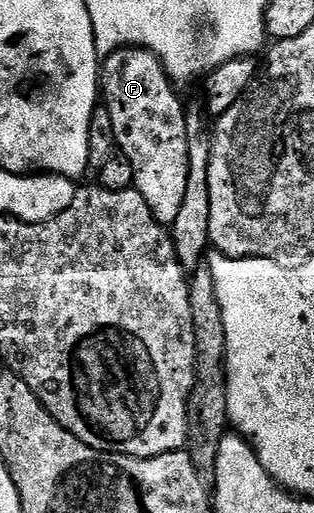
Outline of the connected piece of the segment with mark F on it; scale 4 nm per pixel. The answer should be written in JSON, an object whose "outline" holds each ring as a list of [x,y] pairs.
{"outline":[[[120,48],[114,54],[103,57],[102,67],[100,70],[100,82],[102,85],[102,104],[103,107],[110,110],[110,118],[114,121],[114,138],[116,139],[116,147],[130,162],[130,166],[134,166],[134,187],[138,194],[142,194],[142,198],[146,198],[146,206],[150,206],[150,210],[154,214],[154,218],[159,224],[171,226],[174,218],[178,218],[182,201],[186,195],[186,178],[188,177],[188,139],[186,138],[186,108],[180,105],[180,100],[176,97],[173,81],[169,80],[166,70],[162,66],[162,62],[153,54],[147,52],[145,48]]]}

